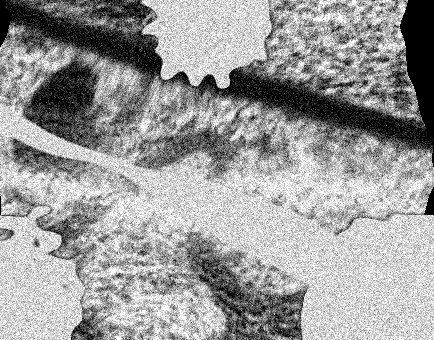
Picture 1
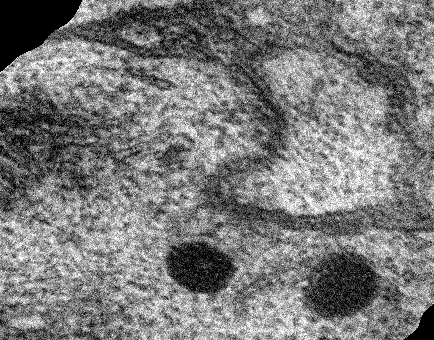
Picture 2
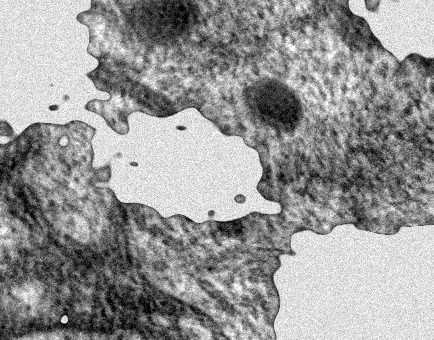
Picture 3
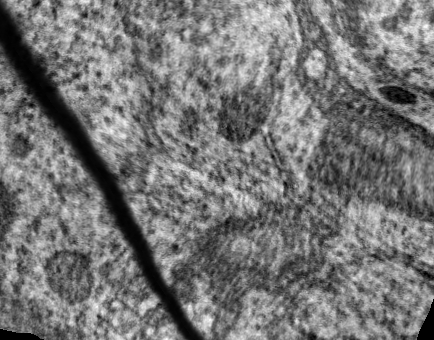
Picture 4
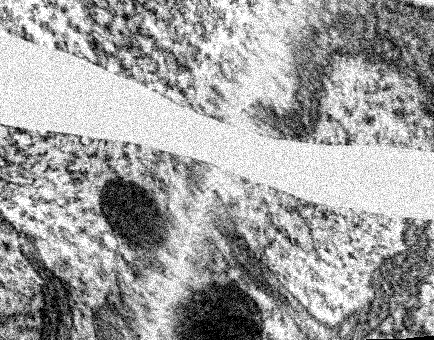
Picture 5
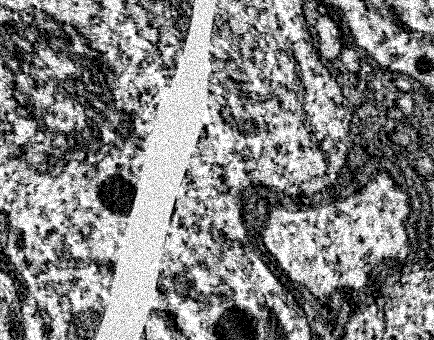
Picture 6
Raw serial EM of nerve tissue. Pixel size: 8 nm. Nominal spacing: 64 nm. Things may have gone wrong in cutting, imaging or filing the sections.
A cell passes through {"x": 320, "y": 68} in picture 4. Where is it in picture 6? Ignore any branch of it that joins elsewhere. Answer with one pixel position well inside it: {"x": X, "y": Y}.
{"x": 332, "y": 47}

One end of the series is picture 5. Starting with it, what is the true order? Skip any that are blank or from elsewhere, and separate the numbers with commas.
5, 1, 2, 3, 6, 4

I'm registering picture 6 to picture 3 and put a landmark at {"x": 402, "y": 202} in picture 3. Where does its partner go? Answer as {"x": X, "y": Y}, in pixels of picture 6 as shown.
{"x": 37, "y": 65}

